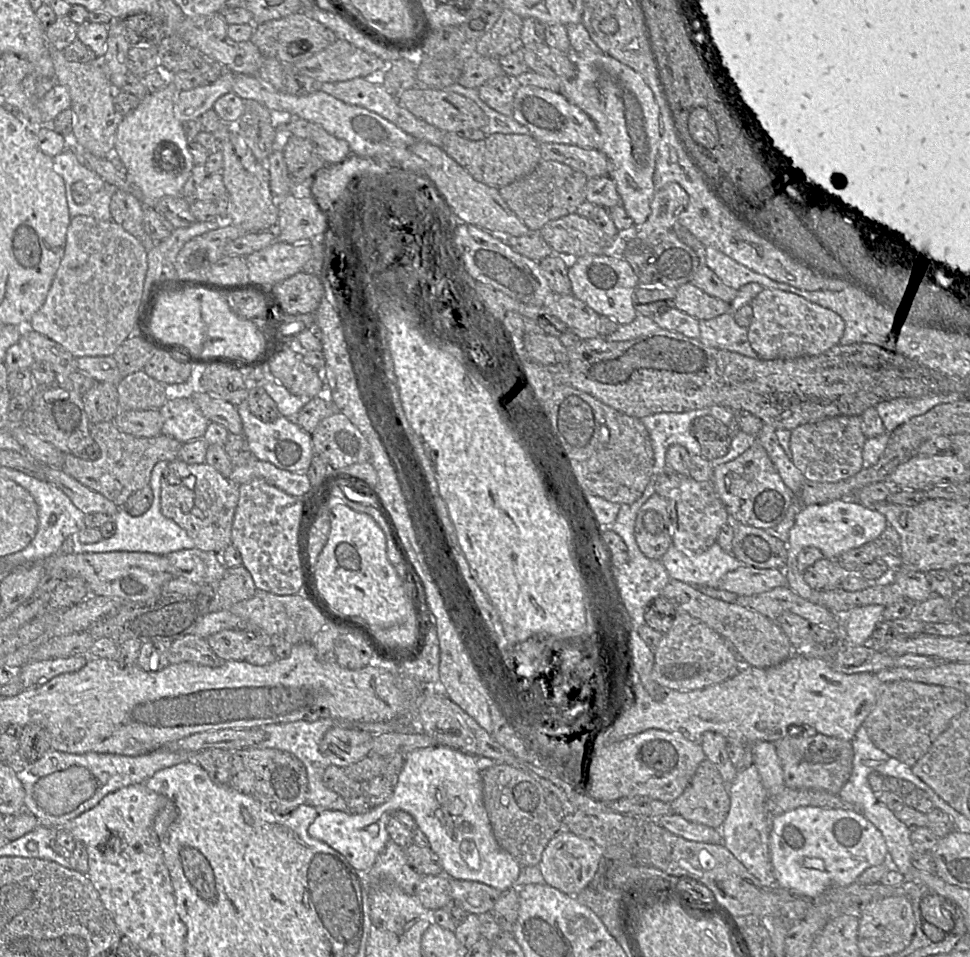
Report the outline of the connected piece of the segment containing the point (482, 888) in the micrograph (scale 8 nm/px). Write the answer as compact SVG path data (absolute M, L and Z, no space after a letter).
M450 878L450 897L457 901L468 914L482 914L492 911L501 892L476 881Z

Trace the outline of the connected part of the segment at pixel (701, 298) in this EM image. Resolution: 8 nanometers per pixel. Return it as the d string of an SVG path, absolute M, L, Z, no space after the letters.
M690 282L676 289L675 308L700 321L730 312L729 303L708 295Z

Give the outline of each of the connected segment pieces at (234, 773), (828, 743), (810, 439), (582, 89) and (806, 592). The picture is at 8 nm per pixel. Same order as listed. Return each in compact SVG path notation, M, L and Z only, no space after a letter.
M250 747L233 752L229 786L255 798L264 808L278 815L289 814L307 802L308 777L304 765L292 754L275 748Z
M817 733L814 736L787 735L774 743L785 786L791 789L822 789L839 795L853 770L854 751L851 741Z
M860 416L825 418L791 430L791 461L807 480L835 483L863 469L863 447L866 440Z
M571 53L577 74L573 80L557 80L527 71L515 81L521 86L536 86L564 96L583 110L595 123L599 134L599 148L609 160L609 174L617 186L622 206L635 225L643 224L651 214L651 200L655 193L653 176L661 136L660 109L654 94L643 77L633 69L604 53Z
M839 499L803 506L796 516L786 543L787 563L784 572L787 587L802 598L811 601L812 589L797 567L797 556L803 548L816 547L824 558L836 560L843 553L878 539L887 526L888 522L883 514L853 499Z

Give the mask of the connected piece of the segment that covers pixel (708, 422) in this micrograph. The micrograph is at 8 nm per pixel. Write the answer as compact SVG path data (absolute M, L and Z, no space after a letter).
M708 414L694 420L692 433L700 444L701 455L711 461L723 457L729 450L732 438L727 426Z

